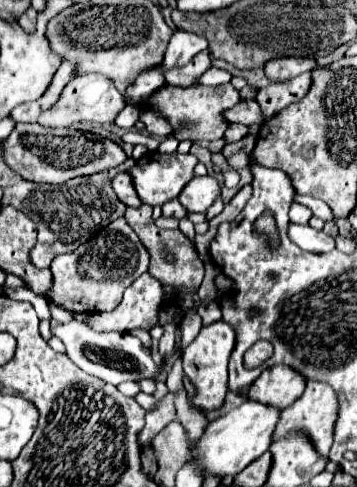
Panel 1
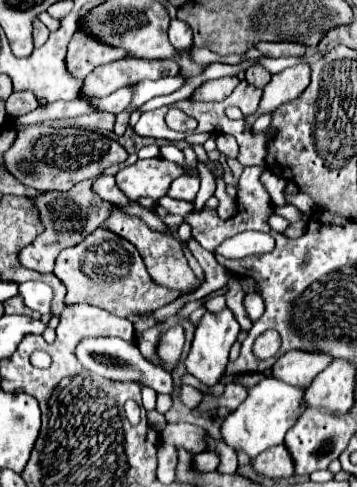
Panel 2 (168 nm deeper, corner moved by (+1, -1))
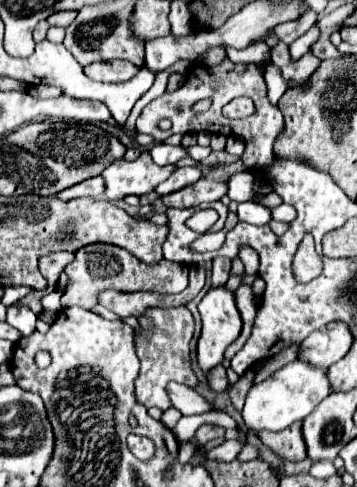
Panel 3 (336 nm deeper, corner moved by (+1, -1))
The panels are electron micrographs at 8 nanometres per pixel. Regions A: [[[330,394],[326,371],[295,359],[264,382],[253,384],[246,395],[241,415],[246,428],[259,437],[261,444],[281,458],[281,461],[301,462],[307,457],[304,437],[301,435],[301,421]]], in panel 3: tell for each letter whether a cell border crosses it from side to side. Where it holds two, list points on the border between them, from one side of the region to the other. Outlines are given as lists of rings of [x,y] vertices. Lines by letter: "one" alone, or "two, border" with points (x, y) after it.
A: two, border (300, 421), (298, 420), (278, 432), (263, 431), (259, 436)

